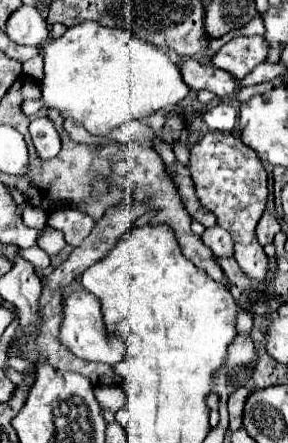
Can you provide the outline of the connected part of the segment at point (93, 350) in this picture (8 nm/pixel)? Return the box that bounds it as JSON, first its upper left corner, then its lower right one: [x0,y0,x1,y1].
[61,290,123,364]

